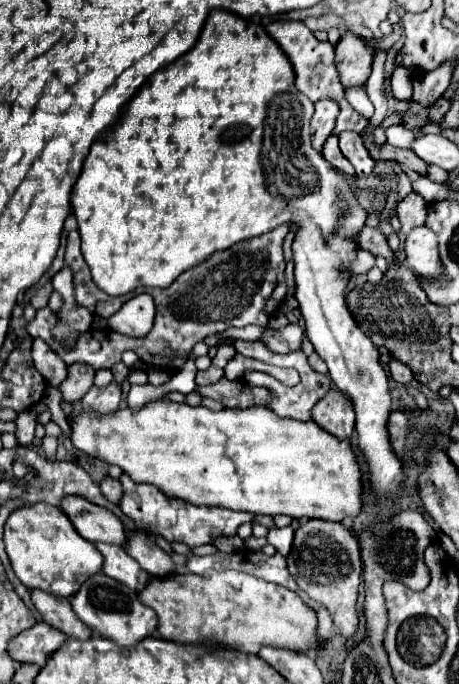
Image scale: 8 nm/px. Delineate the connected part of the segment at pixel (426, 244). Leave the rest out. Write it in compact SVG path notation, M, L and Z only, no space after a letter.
M427 226L415 228L405 240L407 266L425 280L441 280L443 264L437 248L437 236Z

